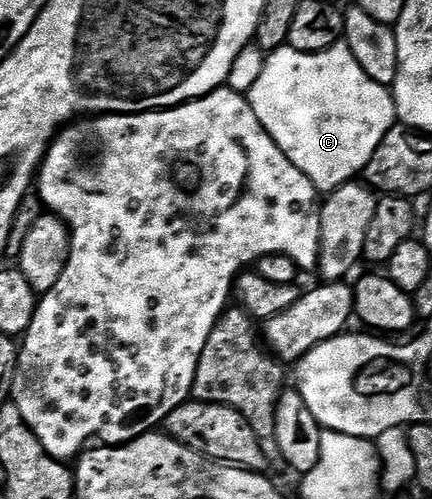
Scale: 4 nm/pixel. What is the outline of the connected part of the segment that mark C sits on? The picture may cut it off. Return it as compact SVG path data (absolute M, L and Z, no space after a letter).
M343 43L318 53L276 49L266 56L263 71L247 96L267 135L321 195L350 184L356 173L364 174L383 135L398 124L392 92L372 81Z

